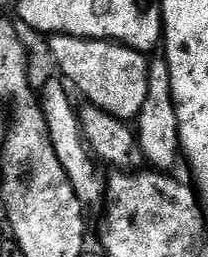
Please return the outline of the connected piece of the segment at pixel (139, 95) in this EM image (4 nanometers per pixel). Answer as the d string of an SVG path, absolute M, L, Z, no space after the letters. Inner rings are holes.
M52 34L49 42L59 65L58 73L72 87L75 85L90 105L109 112L115 118L138 119L141 108L145 108L145 96L149 96L149 58L146 53L118 42L104 42L102 38L74 38L71 34Z

